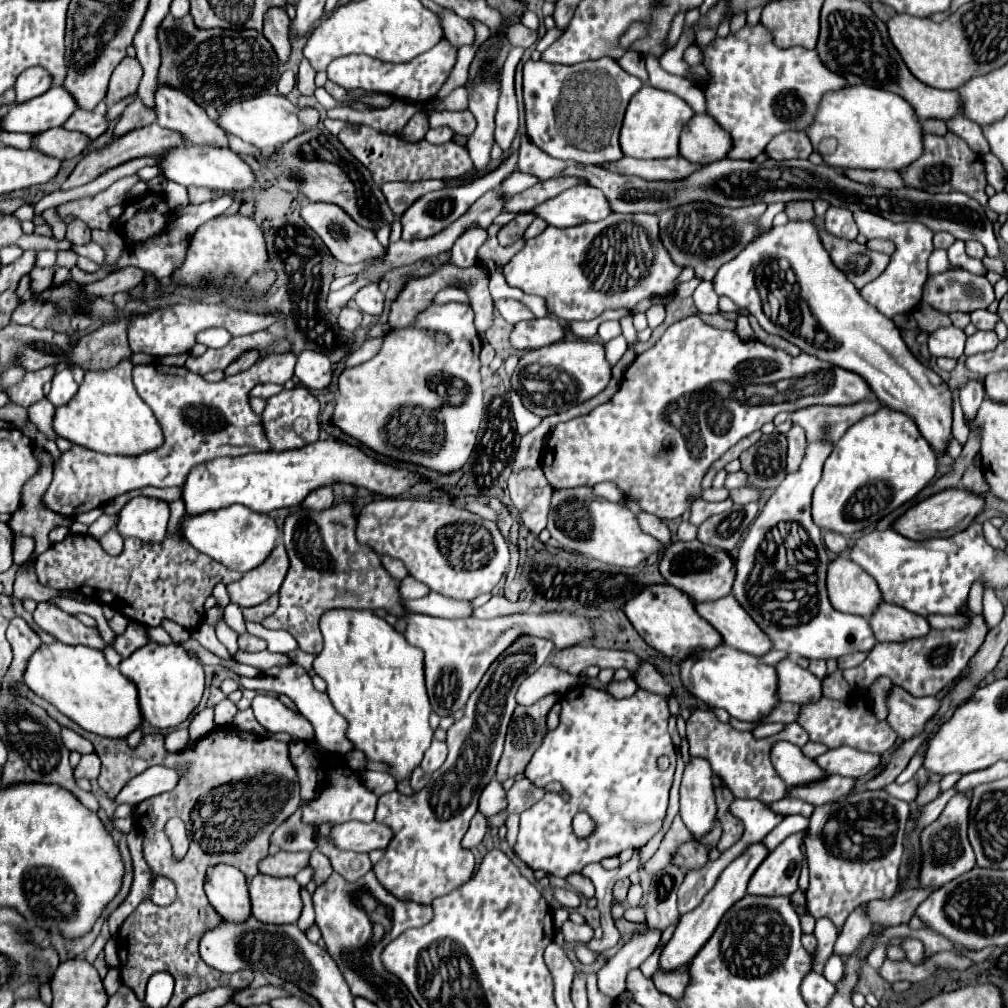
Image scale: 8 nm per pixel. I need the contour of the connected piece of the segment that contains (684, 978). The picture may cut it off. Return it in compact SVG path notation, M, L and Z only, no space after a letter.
M679 968L675 972L669 972L669 974L663 974L663 972L655 972L653 976L653 982L657 986L659 992L665 992L673 998L681 998L687 982L689 982L689 972L687 968Z

